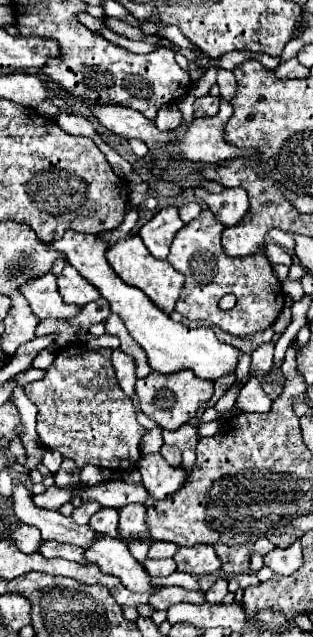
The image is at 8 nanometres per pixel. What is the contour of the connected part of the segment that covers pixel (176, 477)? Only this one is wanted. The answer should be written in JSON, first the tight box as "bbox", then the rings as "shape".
{"bbox":[136,453,188,499],"shape":[[[160,453],[144,455],[136,463],[136,469],[142,473],[142,483],[154,499],[166,499],[168,495],[174,495],[188,481],[186,469],[182,465],[172,467],[164,463]]]}

